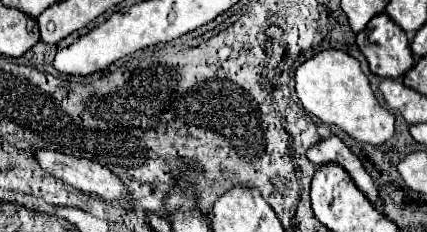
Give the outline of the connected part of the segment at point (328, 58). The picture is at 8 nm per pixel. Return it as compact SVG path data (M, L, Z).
M322 50L320 54L298 66L294 80L302 106L324 124L334 124L354 140L366 144L382 144L394 134L394 114L378 104L358 60L348 56L346 52Z

